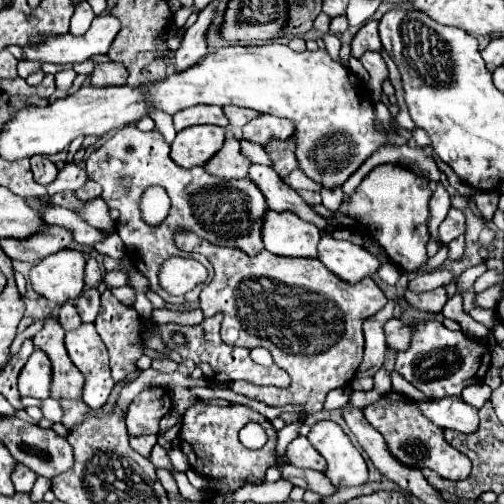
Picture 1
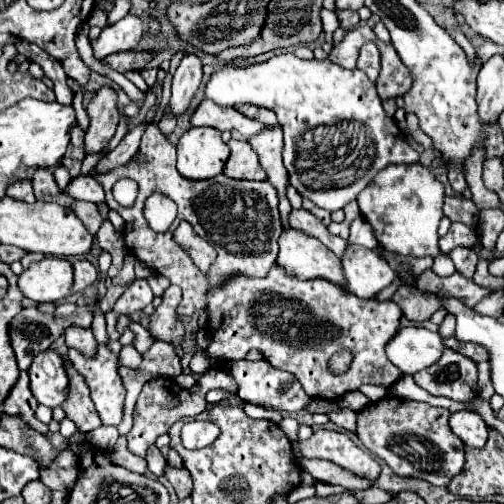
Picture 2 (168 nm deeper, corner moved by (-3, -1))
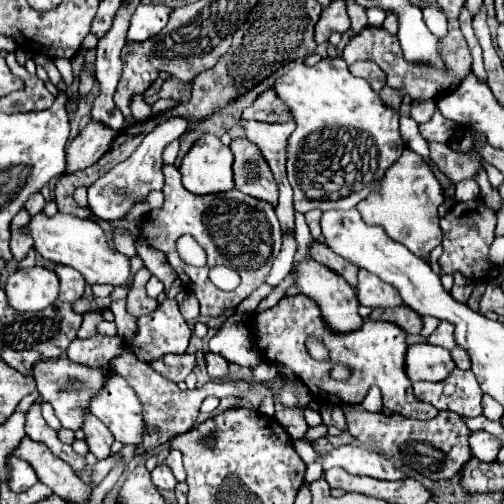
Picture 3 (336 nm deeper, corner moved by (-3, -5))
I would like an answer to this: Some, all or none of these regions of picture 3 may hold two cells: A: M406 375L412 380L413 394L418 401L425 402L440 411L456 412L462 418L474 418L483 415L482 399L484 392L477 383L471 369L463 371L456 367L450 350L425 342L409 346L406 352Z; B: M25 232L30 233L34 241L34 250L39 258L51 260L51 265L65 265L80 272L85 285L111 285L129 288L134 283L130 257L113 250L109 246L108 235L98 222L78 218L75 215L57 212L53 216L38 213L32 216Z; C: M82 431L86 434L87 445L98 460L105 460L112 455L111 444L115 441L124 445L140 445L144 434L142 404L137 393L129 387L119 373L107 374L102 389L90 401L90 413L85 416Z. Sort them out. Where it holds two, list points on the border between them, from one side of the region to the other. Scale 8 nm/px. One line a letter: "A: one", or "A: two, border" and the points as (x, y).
A: two, border (456, 367), (444, 379), (439, 381), (418, 380), (412, 383)
B: one
C: two, border (90, 413), (112, 433), (115, 440)

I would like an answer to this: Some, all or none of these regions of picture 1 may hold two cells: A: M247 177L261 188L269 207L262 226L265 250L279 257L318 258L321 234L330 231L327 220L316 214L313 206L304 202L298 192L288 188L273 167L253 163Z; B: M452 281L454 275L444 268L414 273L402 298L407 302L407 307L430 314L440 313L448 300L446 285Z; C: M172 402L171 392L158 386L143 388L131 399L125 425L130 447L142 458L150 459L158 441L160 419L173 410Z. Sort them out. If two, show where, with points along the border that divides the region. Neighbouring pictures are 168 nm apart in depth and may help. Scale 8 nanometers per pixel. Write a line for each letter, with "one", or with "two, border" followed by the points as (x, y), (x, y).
A: two, border (269, 210), (274, 210), (278, 213), (293, 213), (308, 222), (312, 222), (322, 232)
B: two, border (408, 288), (417, 292), (429, 290), (437, 286), (444, 288)
C: two, border (156, 435), (150, 433), (129, 437)

